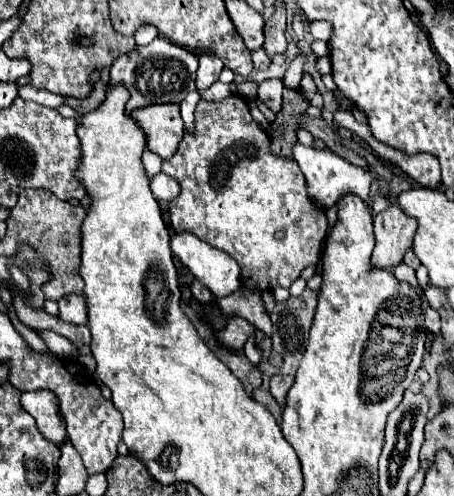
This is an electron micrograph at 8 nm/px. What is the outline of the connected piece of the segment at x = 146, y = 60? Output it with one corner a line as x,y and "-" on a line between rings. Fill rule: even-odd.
156,37
152,43
120,55
112,65
110,81
124,83
128,87
130,99
126,103
126,111
130,113
138,107
146,107
154,103
180,103
190,91
194,91
196,69
198,69
196,53
180,45
174,45
164,37

